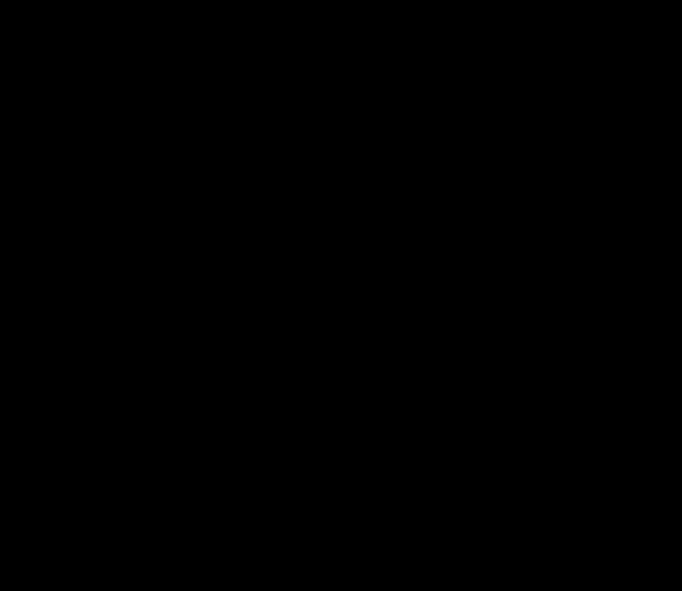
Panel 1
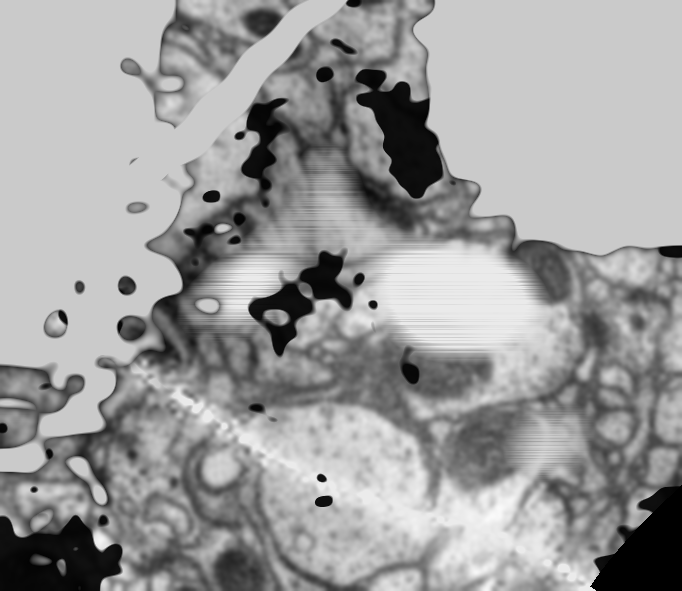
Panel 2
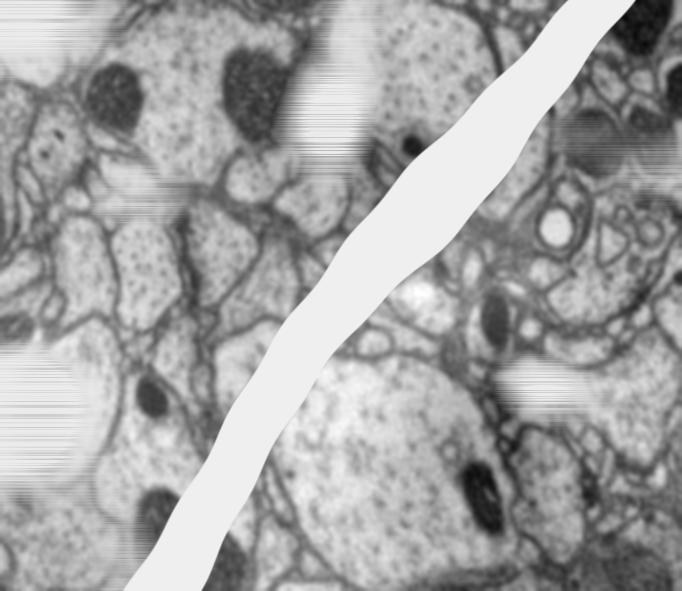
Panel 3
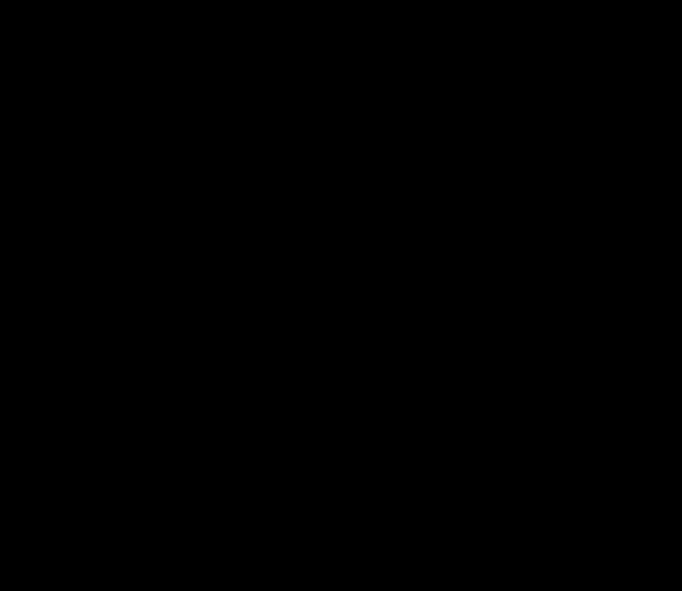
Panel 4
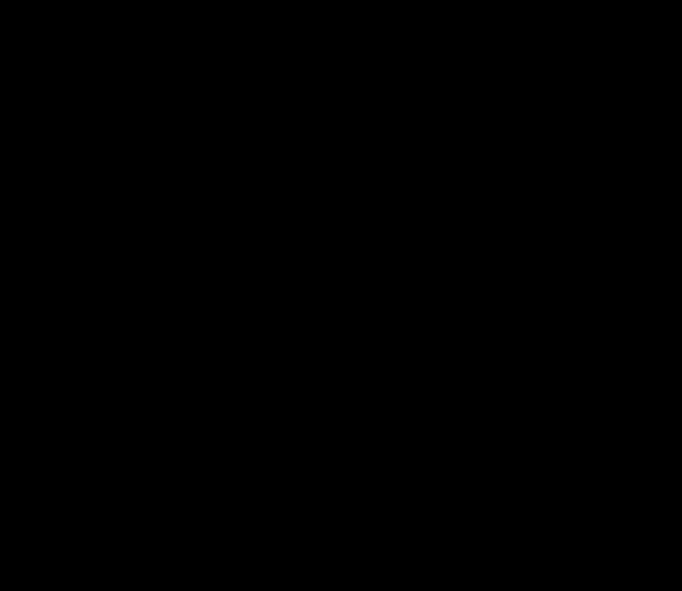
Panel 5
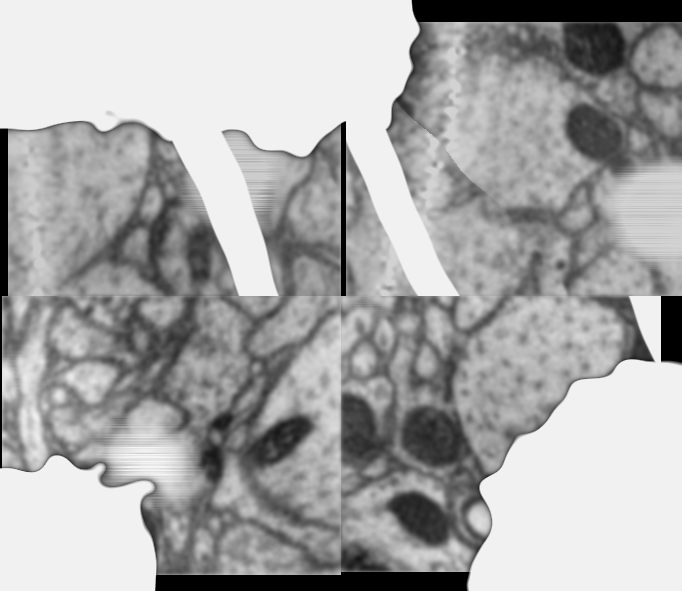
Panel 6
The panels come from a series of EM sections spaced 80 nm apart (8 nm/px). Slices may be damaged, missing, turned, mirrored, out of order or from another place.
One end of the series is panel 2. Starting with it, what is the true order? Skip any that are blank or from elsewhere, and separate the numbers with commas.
2, 3, 6

